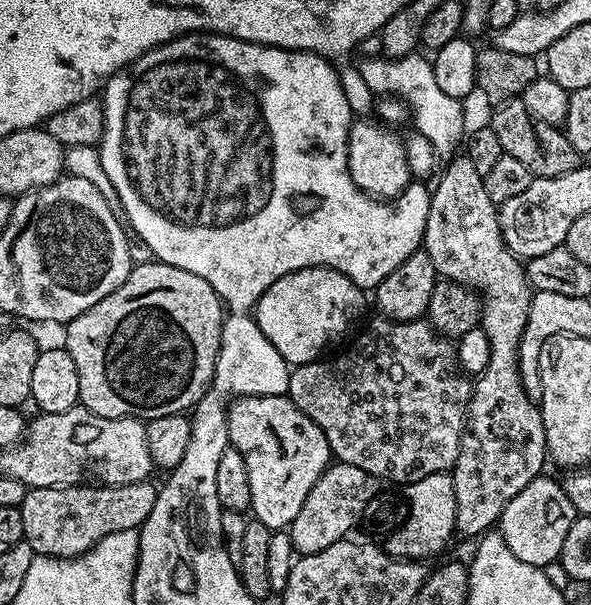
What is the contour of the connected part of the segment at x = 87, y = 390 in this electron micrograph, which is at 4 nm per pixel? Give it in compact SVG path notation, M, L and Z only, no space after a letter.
M151 259L135 264L124 283L100 303L88 307L65 326L64 347L76 363L80 379L81 408L101 417L136 417L151 421L160 415L186 413L194 407L214 379L214 368L222 346L224 306L218 293L200 275Z

